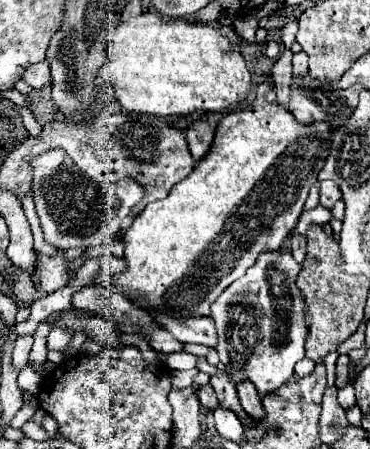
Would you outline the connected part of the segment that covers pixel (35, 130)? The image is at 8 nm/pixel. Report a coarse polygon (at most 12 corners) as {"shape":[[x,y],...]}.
{"shape":[[19,107],[22,122],[31,137],[39,136],[43,126],[26,107]]}

